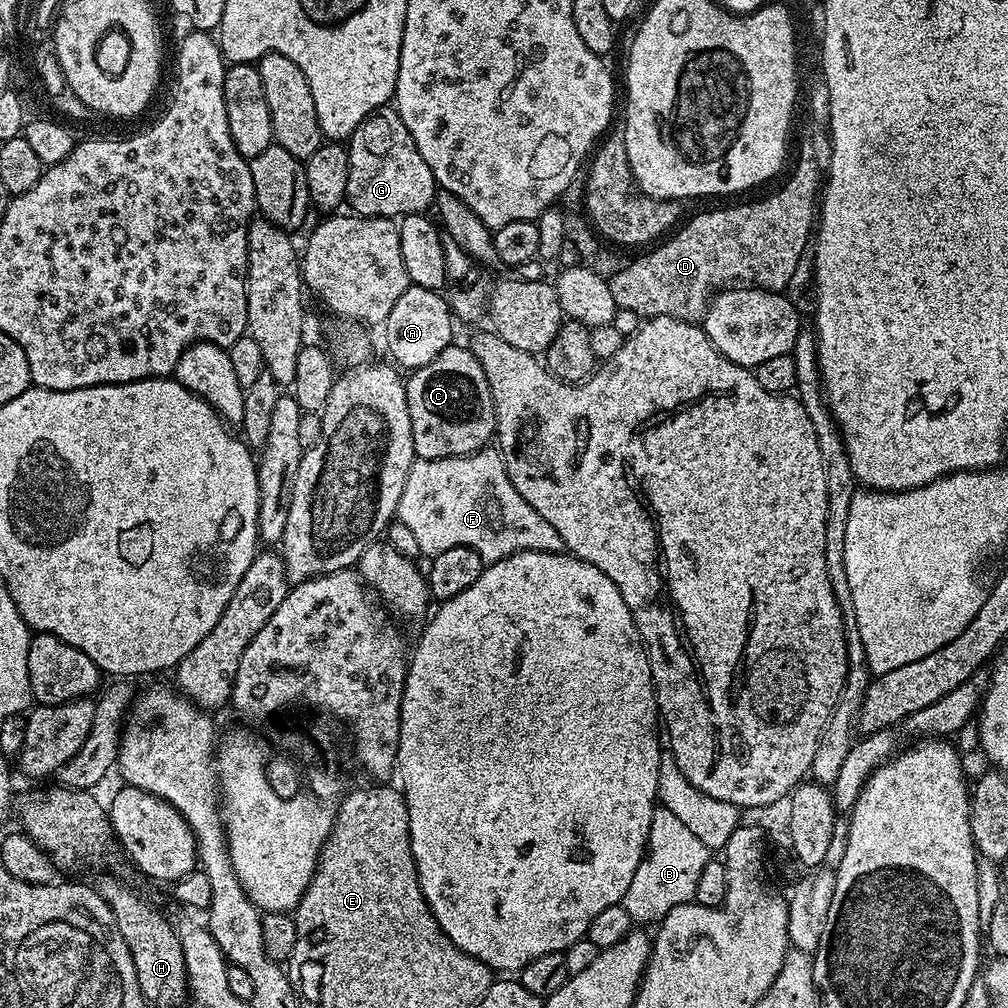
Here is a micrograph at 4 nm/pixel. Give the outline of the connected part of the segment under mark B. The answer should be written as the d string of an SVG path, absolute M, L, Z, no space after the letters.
M657 806L650 818L644 857L640 859L638 870L634 870L634 878L622 901L626 914L630 914L637 925L655 925L676 906L693 903L698 890L698 877L709 859L710 850L702 846L701 840L672 811Z

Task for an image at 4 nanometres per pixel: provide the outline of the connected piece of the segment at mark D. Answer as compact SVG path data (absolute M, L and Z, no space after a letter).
M809 146L802 148L800 161L797 162L792 177L773 196L756 200L753 204L736 204L733 208L700 212L688 225L685 223L675 234L669 235L663 242L648 250L653 252L648 252L637 260L629 259L624 267L618 270L618 274L608 280L616 307L634 310L634 314L642 318L669 316L694 324L703 321L708 301L729 286L751 286L764 288L768 292L783 293L798 267L799 260L809 251L814 225L818 220L818 193L822 188L822 170L815 161L814 150Z

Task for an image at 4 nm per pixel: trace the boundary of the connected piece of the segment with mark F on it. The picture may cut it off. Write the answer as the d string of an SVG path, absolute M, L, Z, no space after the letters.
M485 446L469 456L413 460L396 516L412 531L421 553L428 558L450 550L450 546L473 548L485 565L519 552L565 551L558 530L514 490L496 446Z

